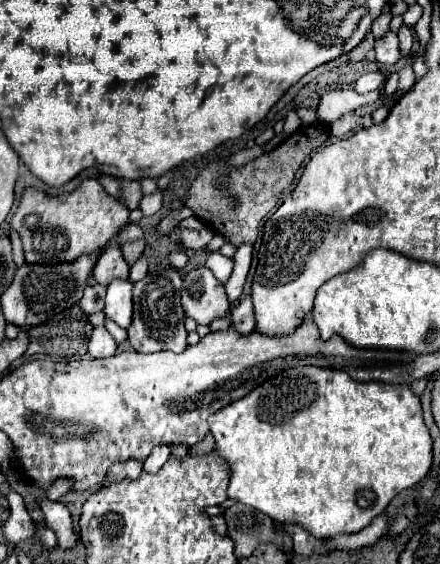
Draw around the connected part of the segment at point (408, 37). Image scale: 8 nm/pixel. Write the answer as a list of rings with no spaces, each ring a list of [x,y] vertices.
[[[403,25],[403,27],[397,31],[397,35],[399,35],[399,41],[401,41],[401,53],[403,53],[403,59],[405,59],[405,57],[409,57],[409,49],[411,49],[411,45],[413,45],[411,29],[409,29],[407,25]]]

